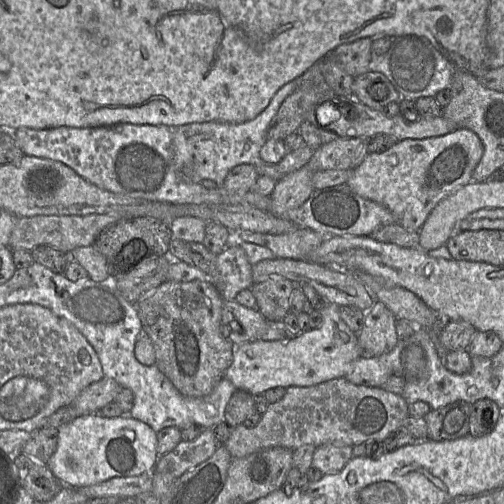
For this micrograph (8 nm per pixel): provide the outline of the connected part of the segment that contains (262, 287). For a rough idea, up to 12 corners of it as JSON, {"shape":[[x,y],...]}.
{"shape":[[273,274],[251,287],[268,321],[290,311],[294,283]]}

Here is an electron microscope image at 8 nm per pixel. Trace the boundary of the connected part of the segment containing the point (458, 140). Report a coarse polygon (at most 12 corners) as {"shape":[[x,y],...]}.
{"shape":[[458,128],[368,153],[347,185],[419,232],[472,181],[480,138]]}

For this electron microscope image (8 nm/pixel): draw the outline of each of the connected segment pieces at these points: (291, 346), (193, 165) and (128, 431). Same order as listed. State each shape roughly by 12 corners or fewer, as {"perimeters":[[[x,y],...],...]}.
{"perimeters":[[[339,307],[287,340],[233,347],[238,390],[308,387],[344,377],[360,357]],[[282,86],[244,122],[172,126],[184,180],[222,187],[231,169],[255,165],[283,101]],[[92,413],[58,428],[47,467],[83,488],[153,473],[157,435]]]}

